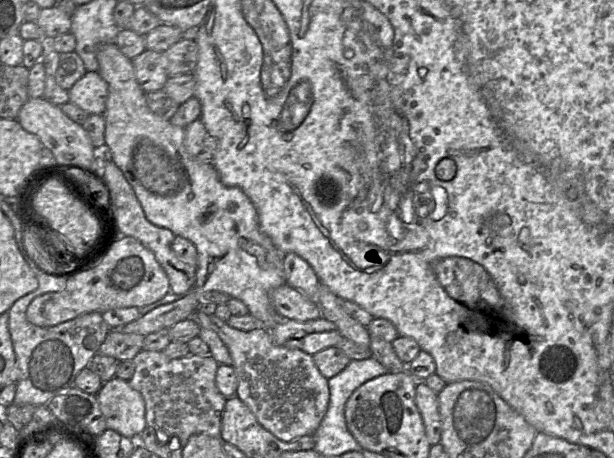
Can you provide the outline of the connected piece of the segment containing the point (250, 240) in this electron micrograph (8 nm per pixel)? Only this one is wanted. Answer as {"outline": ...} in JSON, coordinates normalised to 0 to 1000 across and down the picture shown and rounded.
{"outline":[[[174,94],[163,100],[158,111],[158,133],[161,140],[160,159],[176,183],[176,212],[173,223],[173,238],[168,249],[171,258],[171,314],[178,345],[197,369],[204,389],[215,406],[225,439],[228,441],[238,476],[257,496],[270,498],[283,509],[285,515],[293,515],[306,522],[318,535],[322,555],[319,616],[313,633],[322,648],[327,662],[327,646],[339,635],[357,635],[370,642],[375,651],[383,651],[394,657],[406,675],[406,686],[422,697],[430,716],[443,718],[456,699],[458,692],[451,686],[443,668],[440,655],[441,638],[466,620],[461,581],[461,552],[446,535],[443,524],[427,507],[422,489],[422,474],[419,459],[406,434],[406,430],[388,408],[373,408],[365,404],[357,386],[353,371],[345,354],[327,354],[311,343],[300,323],[301,282],[282,273],[275,262],[249,247],[238,225],[239,203],[228,190],[221,175],[215,129],[205,124],[189,100],[187,94]]]}

